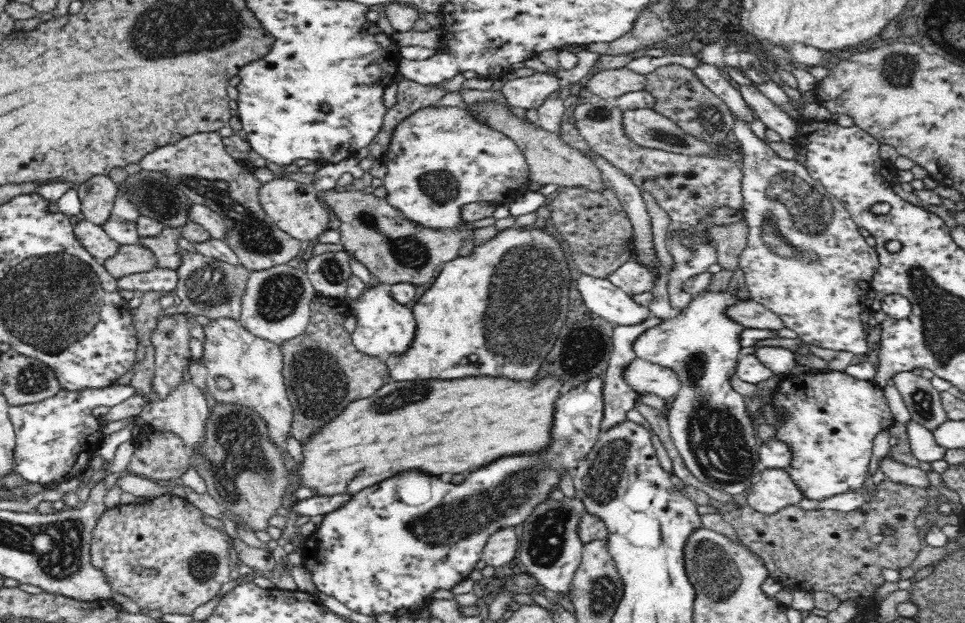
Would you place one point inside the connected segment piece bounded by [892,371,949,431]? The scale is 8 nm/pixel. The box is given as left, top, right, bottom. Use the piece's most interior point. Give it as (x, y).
(920, 397)

